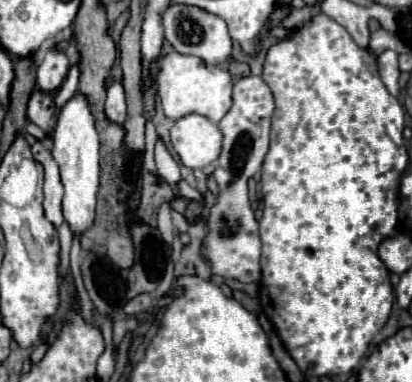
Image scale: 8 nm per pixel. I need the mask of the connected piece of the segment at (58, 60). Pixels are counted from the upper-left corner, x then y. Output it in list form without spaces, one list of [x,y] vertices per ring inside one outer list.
[[[52,46],[52,48],[46,52],[42,64],[38,66],[38,86],[40,86],[44,92],[54,92],[54,90],[58,90],[60,84],[62,84],[62,80],[64,80],[66,74],[68,74],[68,68],[70,68],[70,64],[68,64],[66,52],[62,52],[62,50],[58,50],[56,46]]]

